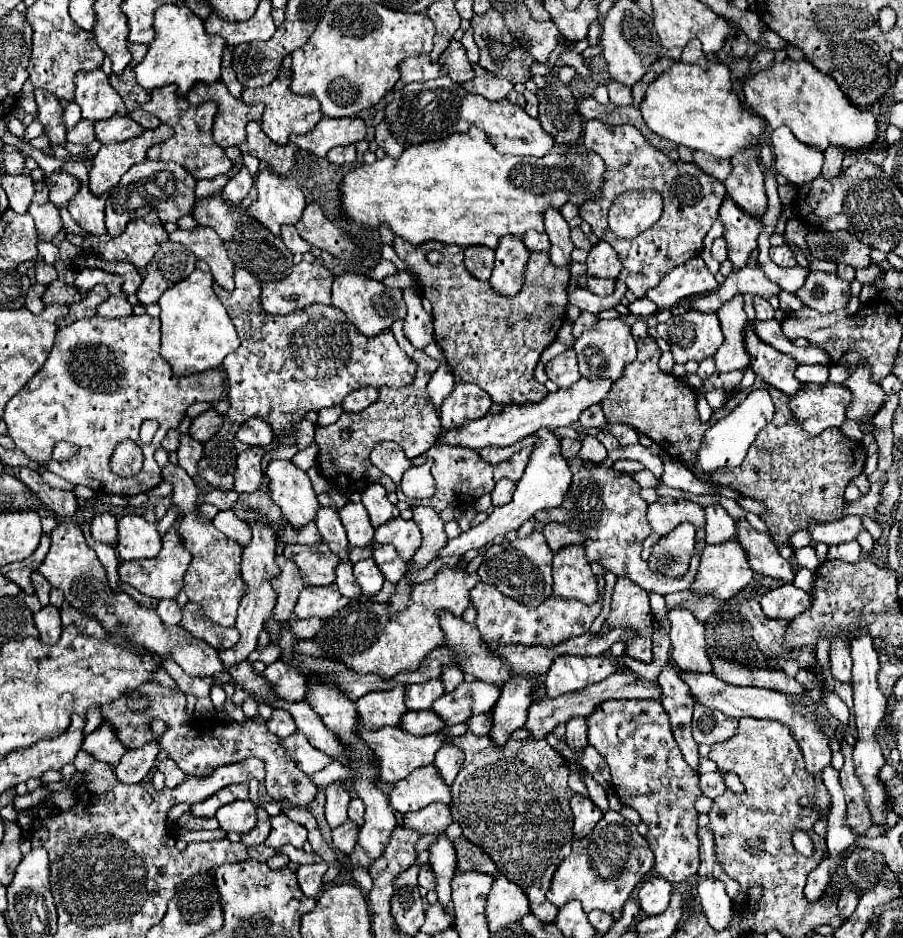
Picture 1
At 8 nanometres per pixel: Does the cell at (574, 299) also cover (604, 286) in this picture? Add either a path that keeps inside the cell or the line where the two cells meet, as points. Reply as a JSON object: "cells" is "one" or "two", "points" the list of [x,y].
{"cells":"two","points":[[586,288],[588,288],[592,293],[599,295],[600,297],[607,297],[613,295],[615,289]]}

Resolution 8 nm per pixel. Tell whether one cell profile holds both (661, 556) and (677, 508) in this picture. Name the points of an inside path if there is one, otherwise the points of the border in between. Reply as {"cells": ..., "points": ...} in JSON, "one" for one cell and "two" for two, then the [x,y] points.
{"cells":"two","points":[[660,538],[662,538],[663,536],[668,536],[676,527],[678,527],[678,525],[681,525],[682,523],[691,523],[695,527],[695,530]]}

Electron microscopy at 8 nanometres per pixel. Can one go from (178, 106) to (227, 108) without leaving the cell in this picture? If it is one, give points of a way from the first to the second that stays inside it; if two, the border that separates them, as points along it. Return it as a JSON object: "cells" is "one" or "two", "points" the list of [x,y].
{"cells":"two","points":[[186,98],[192,105],[201,105],[207,102],[214,102],[217,105],[218,112],[214,117],[213,138],[222,149],[225,149]]}

